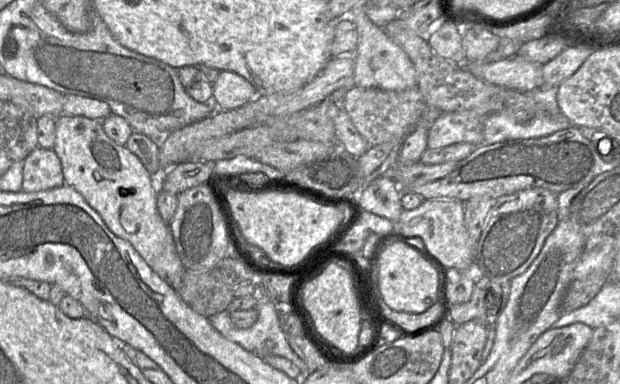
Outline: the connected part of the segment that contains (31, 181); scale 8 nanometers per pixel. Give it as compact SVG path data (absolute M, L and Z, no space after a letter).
M37 146L24 160L21 191L40 192L64 185L61 161L53 149Z

